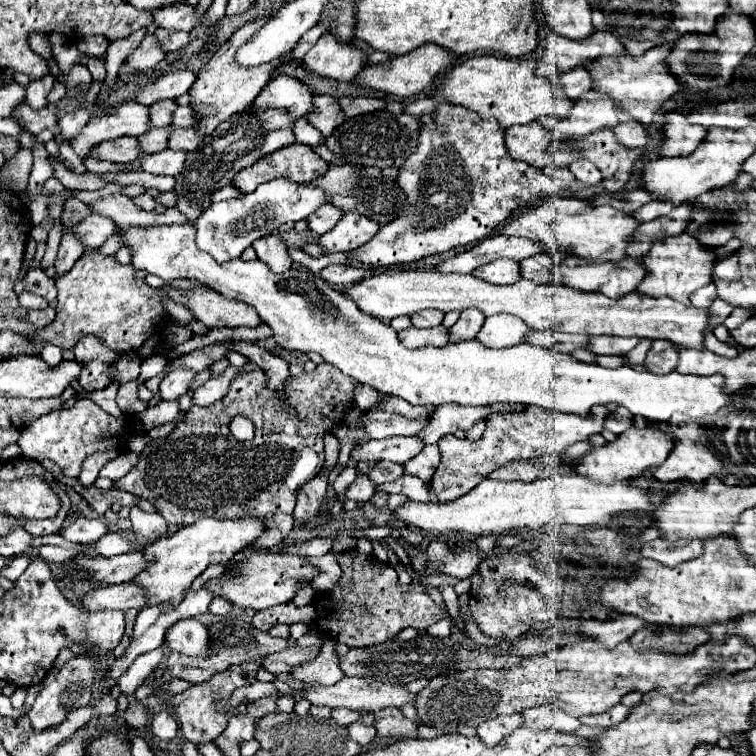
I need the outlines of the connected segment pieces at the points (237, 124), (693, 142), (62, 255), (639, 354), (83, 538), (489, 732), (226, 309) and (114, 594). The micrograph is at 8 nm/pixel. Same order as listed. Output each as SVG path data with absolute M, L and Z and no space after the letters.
M247 109L243 113L235 113L227 121L223 121L211 137L205 137L205 141L199 145L197 151L187 153L187 161L183 167L183 173L179 173L175 191L179 195L177 209L189 217L189 223L193 223L201 215L201 207L211 205L211 195L219 191L221 187L229 185L233 177L247 165L253 165L261 157L279 151L281 147L293 145L293 125L295 117L285 109L267 109L267 111L253 111Z
M671 111L663 123L667 143L659 149L661 155L675 157L675 155L689 155L695 147L699 147L707 135L705 127L689 125L689 119L683 111Z
M69 229L63 233L61 245L59 245L59 253L57 253L57 261L55 261L55 269L57 275L67 273L67 269L71 269L75 265L75 261L85 253L85 243Z
M641 341L635 349L631 349L631 351L627 353L627 363L629 363L629 365L643 365L649 347L651 347L651 341Z
M79 517L73 525L69 525L61 535L67 539L67 541L73 541L73 543L95 543L99 541L103 535L111 533L109 527L103 523L101 517L97 519L87 519L87 517Z
M513 713L513 715L499 715L493 719L487 719L485 723L481 723L477 727L477 735L479 739L493 747L497 745L505 735L509 735L513 729L517 729L519 725L523 725L523 715L521 713Z
M189 289L191 301L187 307L193 311L195 319L207 327L259 327L261 317L251 305L237 299L227 299L215 289Z
M119 583L105 585L83 599L83 605L89 611L105 611L105 609L143 609L147 605L147 589L137 583Z

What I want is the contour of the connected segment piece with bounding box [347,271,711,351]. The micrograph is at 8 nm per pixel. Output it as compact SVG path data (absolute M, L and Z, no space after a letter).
M399 271L377 273L347 289L359 309L377 319L389 321L399 315L413 315L423 309L463 311L477 307L485 315L511 313L523 319L535 331L551 329L575 335L635 335L647 339L669 339L681 349L705 349L705 331L711 319L707 309L687 307L669 297L647 297L643 293L627 293L611 299L603 293L585 293L565 285L543 285L521 279L513 285L493 285L473 275L439 273L439 271Z

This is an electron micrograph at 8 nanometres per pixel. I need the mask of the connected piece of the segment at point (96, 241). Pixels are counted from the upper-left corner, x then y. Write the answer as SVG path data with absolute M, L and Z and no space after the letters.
M95 213L85 217L77 227L73 227L73 231L79 233L83 241L87 241L87 247L101 247L117 231L117 223L109 217Z

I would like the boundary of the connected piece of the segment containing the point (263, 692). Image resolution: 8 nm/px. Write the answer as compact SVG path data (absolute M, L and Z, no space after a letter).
M255 681L251 683L249 687L243 687L243 689L237 689L233 695L231 695L231 703L233 705L239 705L243 701L257 701L261 697L269 697L277 693L275 685L273 683L263 683L263 681Z

